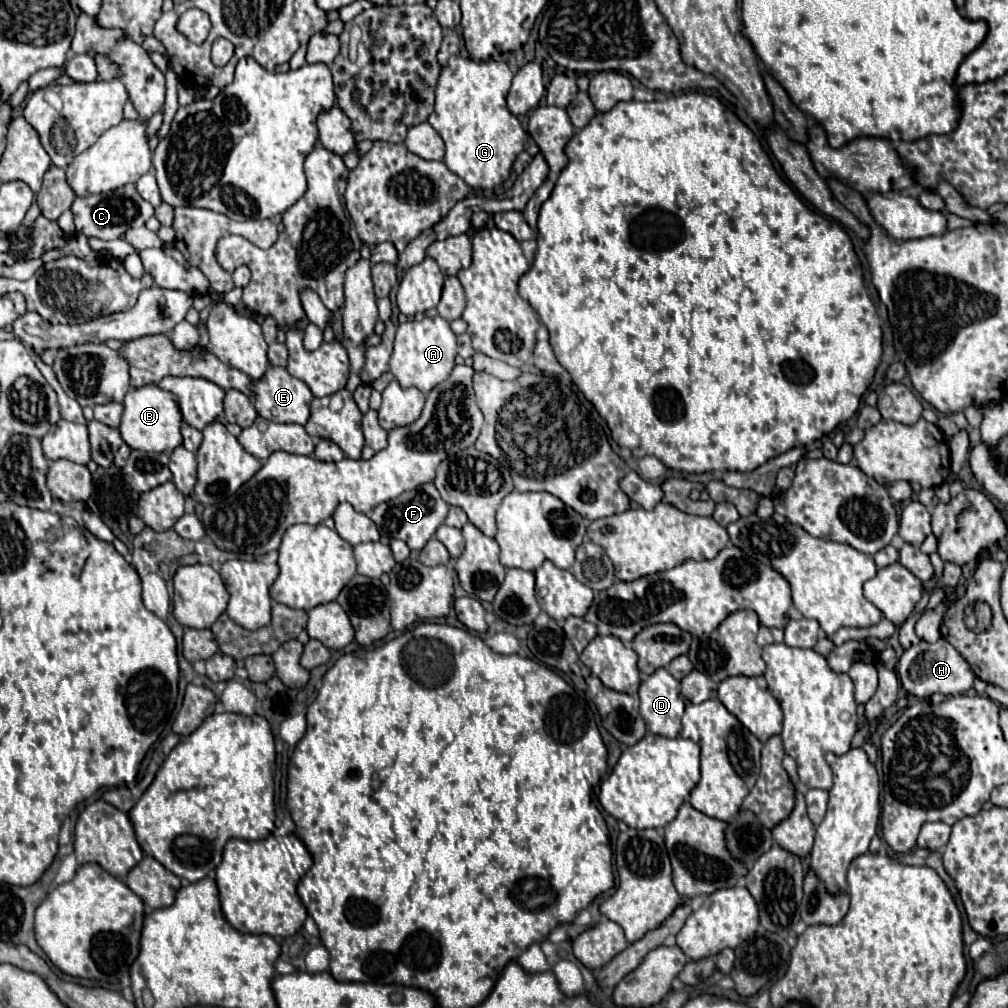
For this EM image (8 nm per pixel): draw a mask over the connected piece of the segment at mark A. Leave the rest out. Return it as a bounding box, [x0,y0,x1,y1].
[391,317,457,393]

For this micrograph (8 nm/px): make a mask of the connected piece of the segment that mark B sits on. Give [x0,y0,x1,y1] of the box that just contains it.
[121,385,181,453]

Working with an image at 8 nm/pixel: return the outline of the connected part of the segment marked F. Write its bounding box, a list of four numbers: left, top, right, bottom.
[371,483,449,549]

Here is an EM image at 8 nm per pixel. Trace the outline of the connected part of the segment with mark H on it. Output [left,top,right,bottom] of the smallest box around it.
[897,637,975,699]

